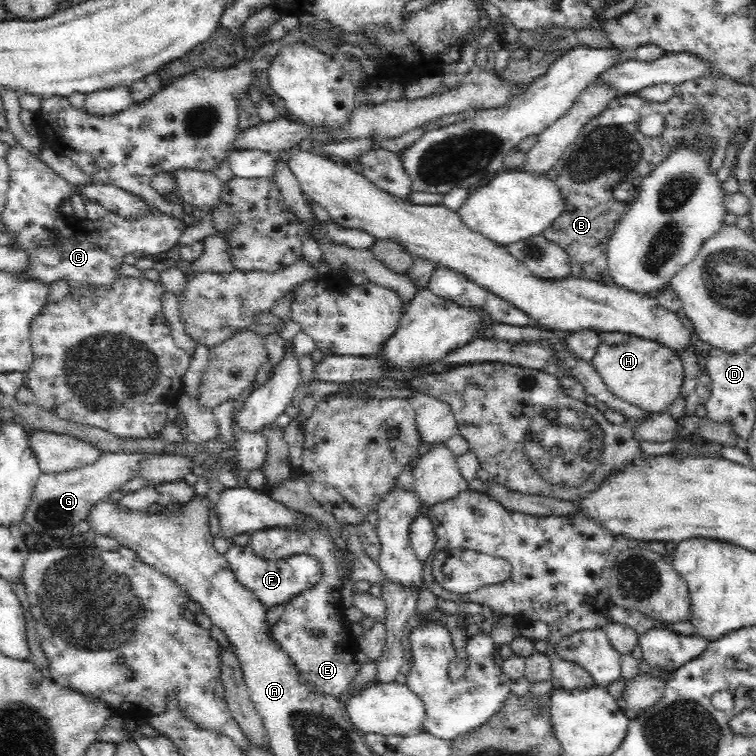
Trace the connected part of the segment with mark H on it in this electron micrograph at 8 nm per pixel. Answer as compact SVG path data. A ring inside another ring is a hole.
M606 333L601 336L591 364L616 397L652 414L665 412L672 402L681 397L684 378L681 359L666 346L652 340L622 333Z

